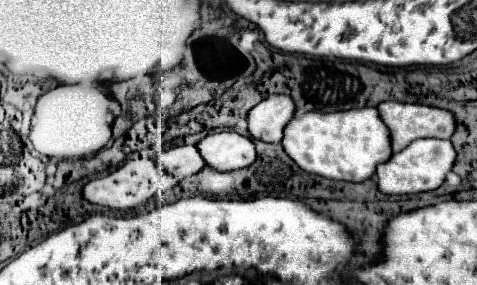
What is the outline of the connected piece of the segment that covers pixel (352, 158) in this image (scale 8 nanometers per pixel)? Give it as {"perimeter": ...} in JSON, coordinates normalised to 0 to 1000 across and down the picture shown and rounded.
{"perimeter":[[[757,379],[757,386],[723,386],[723,393],[644,393],[631,414],[614,414],[597,449],[593,519],[610,561],[623,568],[627,589],[652,611],[669,611],[694,632],[723,639],[761,639],[765,618],[782,618],[790,575],[811,568],[820,554],[820,484],[816,449],[807,449],[803,421],[790,400],[790,379]]]}

